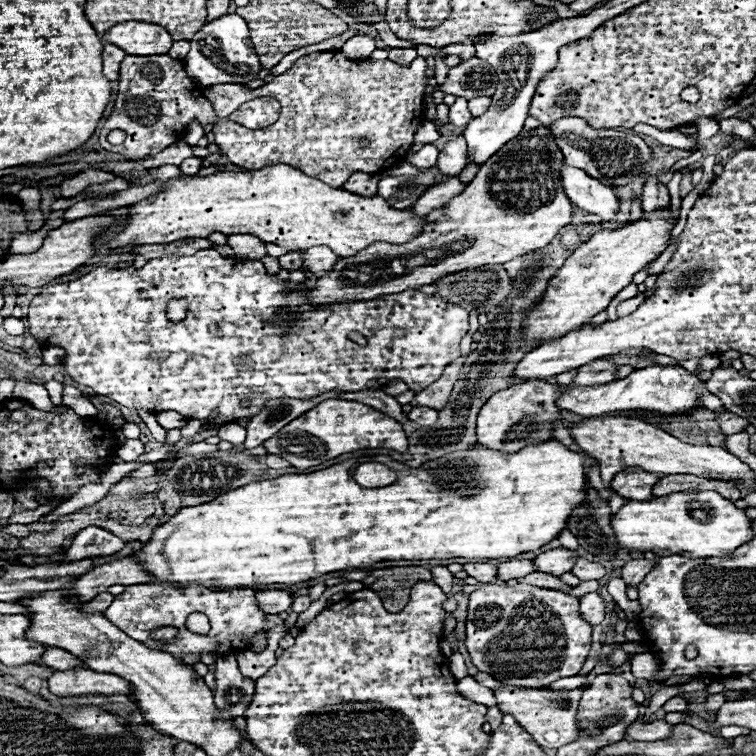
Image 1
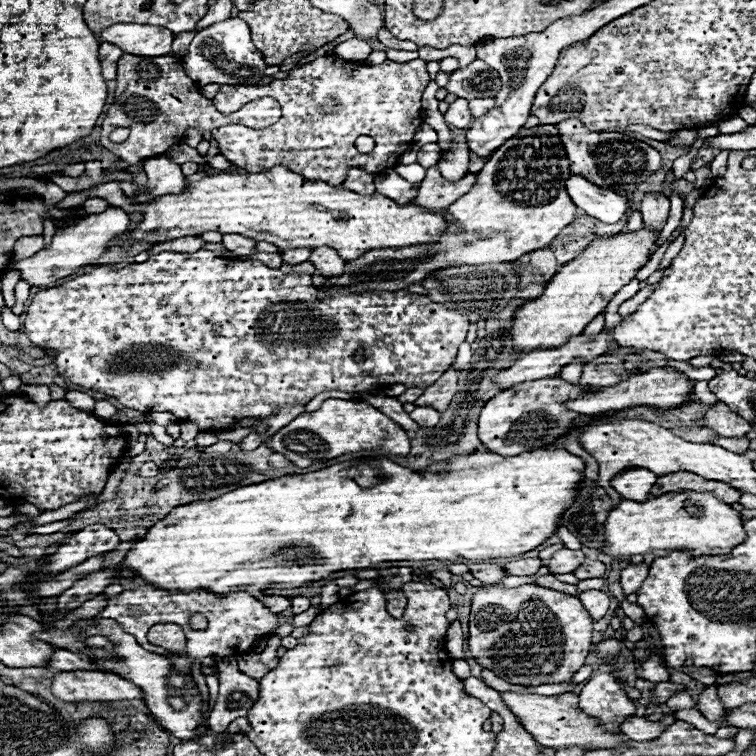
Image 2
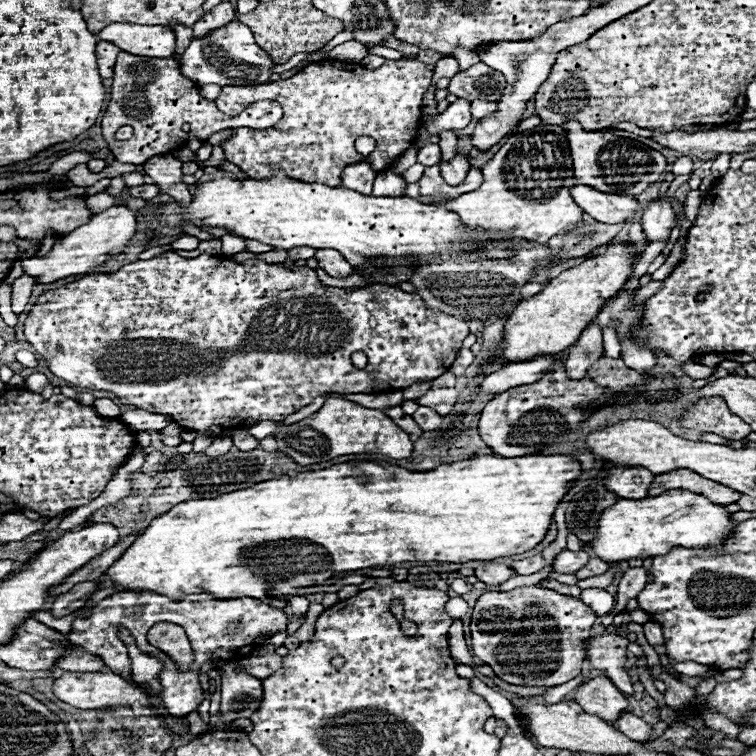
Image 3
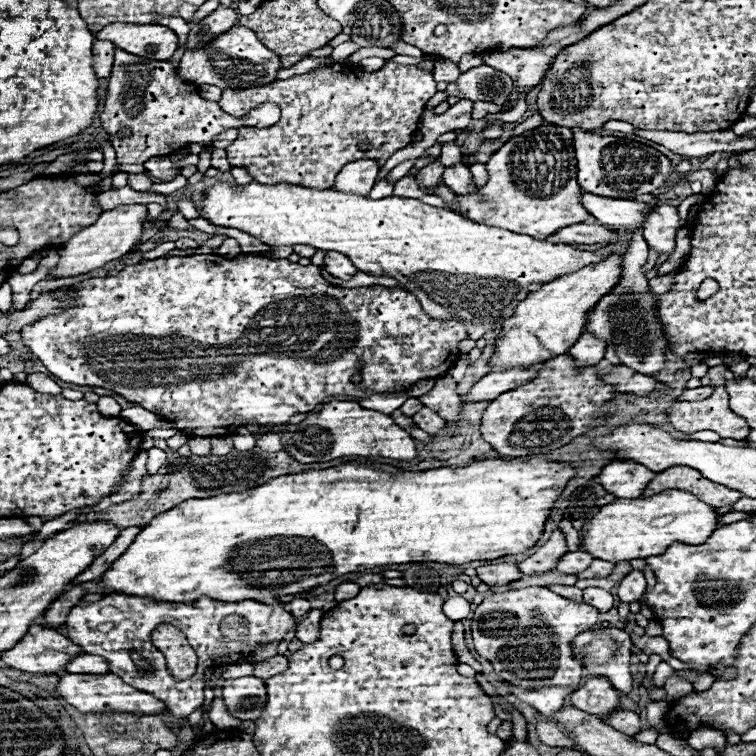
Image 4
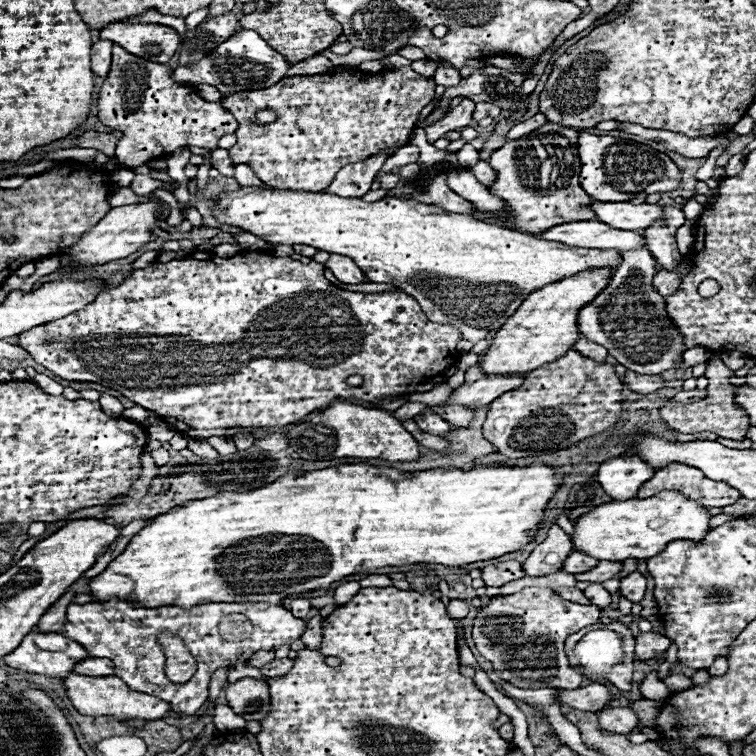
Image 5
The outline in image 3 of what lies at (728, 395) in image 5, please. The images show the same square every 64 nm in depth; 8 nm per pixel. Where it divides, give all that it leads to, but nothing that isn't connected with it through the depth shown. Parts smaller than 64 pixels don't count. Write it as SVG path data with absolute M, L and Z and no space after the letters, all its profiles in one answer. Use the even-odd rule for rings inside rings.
M718 396L702 398L678 421L682 427L688 429L720 432L720 436L728 440L742 440L752 432L750 424L746 424L740 416L734 416L728 410L726 402Z

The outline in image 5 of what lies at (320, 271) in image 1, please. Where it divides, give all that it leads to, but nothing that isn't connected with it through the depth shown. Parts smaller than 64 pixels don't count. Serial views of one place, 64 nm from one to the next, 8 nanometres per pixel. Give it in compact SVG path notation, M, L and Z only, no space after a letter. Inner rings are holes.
M330 256L324 266L344 284L364 282L364 272L348 256Z

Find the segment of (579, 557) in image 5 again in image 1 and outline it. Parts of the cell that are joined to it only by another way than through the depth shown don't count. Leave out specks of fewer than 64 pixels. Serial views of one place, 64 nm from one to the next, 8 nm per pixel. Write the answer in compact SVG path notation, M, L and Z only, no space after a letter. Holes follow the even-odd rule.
M554 548L548 552L542 552L540 556L534 558L534 566L538 572L546 572L552 576L560 576L564 572L570 572L574 566L574 560L578 558L576 552L566 550L566 548Z

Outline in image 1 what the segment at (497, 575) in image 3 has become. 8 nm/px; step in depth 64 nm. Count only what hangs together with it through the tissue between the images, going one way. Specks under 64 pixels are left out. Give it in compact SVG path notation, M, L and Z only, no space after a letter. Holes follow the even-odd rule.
M470 562L470 564L464 564L464 572L468 576L476 578L482 584L488 584L488 582L492 582L496 578L496 566L486 564L486 562Z

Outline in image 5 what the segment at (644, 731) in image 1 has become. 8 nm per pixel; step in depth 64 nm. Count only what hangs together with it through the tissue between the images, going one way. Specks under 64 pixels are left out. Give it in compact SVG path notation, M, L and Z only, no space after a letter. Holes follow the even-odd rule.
M606 708L598 712L600 728L618 734L630 734L638 726L638 716L630 708Z

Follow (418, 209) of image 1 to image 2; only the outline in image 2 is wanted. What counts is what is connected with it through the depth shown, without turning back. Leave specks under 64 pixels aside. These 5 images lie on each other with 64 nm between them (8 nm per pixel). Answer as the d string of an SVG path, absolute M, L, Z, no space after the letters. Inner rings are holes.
M428 168L426 178L422 180L422 186L414 202L428 210L444 210L458 196L466 194L468 188L474 186L474 180L476 180L476 174L468 174L458 182L448 182L440 176L436 168Z

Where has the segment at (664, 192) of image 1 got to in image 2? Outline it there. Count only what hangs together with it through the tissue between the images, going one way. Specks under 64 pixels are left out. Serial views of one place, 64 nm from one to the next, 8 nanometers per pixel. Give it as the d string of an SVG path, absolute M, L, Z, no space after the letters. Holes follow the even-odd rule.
M650 192L644 196L640 204L640 212L644 218L644 224L656 232L660 232L668 220L670 200L662 192Z

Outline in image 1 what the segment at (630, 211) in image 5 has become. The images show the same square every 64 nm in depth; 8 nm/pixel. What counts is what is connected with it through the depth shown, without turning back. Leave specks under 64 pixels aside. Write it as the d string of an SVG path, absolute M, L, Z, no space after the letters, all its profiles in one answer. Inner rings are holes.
M562 164L560 174L564 192L572 200L572 204L600 216L602 220L610 220L618 214L618 198L614 196L612 188L594 180L584 170L568 164Z

